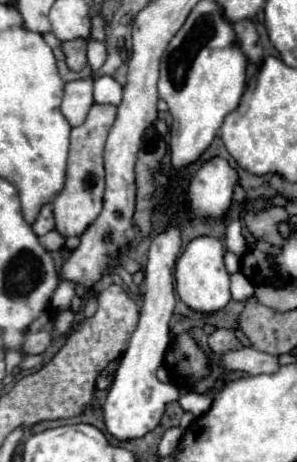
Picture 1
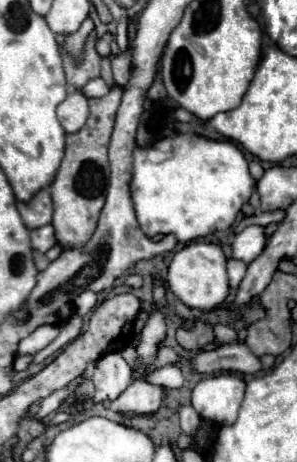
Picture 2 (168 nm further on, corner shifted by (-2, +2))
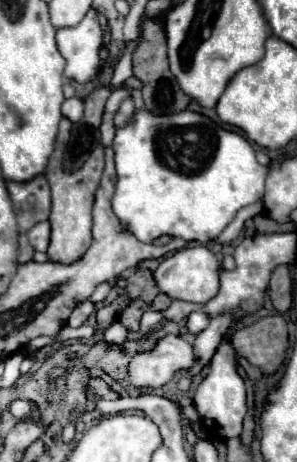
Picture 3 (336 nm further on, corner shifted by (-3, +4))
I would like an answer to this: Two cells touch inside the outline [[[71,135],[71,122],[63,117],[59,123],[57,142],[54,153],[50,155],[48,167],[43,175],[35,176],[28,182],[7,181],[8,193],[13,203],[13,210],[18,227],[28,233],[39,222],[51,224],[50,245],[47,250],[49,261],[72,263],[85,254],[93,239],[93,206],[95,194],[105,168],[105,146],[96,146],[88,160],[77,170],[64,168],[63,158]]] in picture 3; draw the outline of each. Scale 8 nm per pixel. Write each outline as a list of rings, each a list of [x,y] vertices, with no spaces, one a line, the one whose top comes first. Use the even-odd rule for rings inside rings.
[[[63,117],[59,123],[57,142],[54,153],[50,155],[48,167],[44,176],[51,189],[51,213],[49,222],[51,224],[50,245],[47,250],[49,261],[72,263],[85,254],[92,244],[93,239],[93,206],[95,194],[100,186],[100,181],[105,168],[105,146],[96,146],[88,160],[77,170],[64,168],[63,158],[67,143],[71,135],[71,122]]]
[[[44,175],[22,183],[7,181],[7,188],[18,227],[23,233],[28,233],[39,222],[49,221],[51,189]]]

